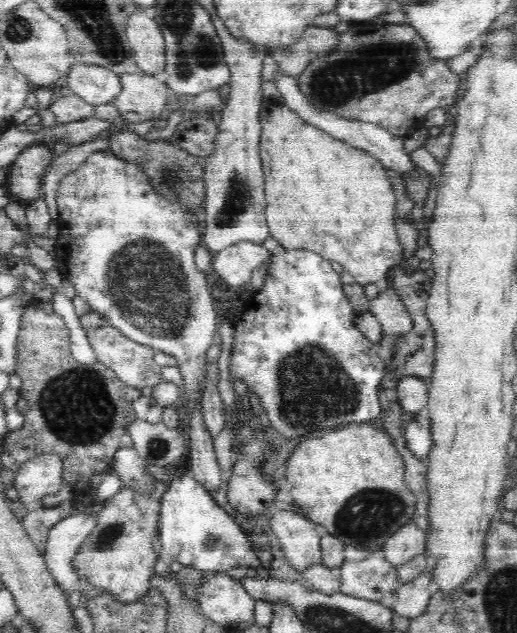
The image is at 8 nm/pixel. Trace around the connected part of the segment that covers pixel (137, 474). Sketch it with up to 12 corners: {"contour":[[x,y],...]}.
{"contour":[[133,446],[114,453],[113,469],[123,486],[149,495],[155,478]]}

